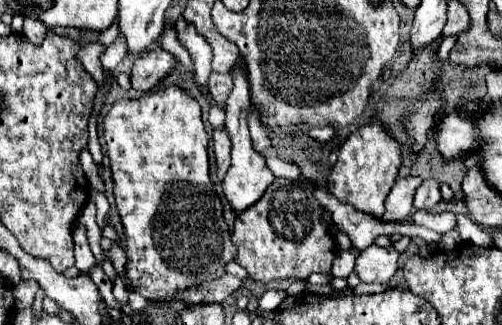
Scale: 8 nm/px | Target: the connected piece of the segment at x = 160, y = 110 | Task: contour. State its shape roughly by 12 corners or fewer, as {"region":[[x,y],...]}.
{"region":[[198,101],[104,117],[126,273],[146,299],[234,259]]}

